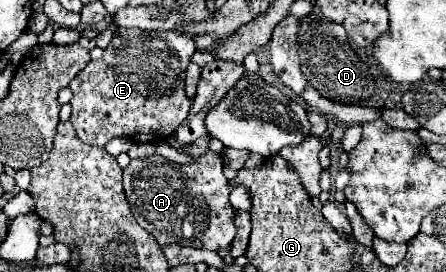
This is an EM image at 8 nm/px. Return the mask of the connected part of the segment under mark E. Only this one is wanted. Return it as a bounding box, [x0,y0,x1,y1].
[69,27,195,147]

